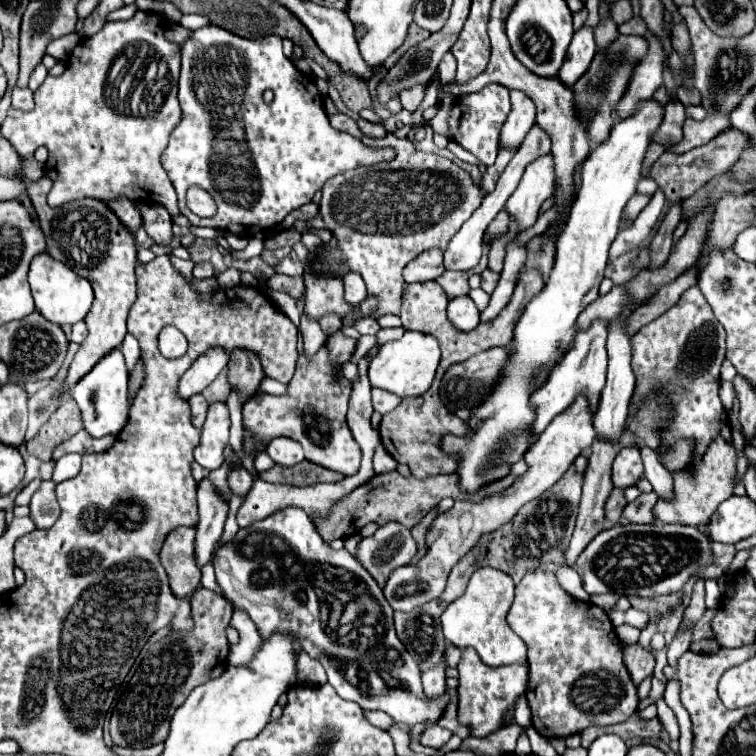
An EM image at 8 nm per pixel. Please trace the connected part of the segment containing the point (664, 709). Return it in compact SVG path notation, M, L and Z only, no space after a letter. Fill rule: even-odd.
M659 698L659 700L655 702L655 706L657 706L657 716L659 716L659 720L663 722L665 730L669 732L671 740L677 740L677 738L679 738L679 726L677 726L677 718L675 718L675 714L669 710L669 706L665 704L663 698Z

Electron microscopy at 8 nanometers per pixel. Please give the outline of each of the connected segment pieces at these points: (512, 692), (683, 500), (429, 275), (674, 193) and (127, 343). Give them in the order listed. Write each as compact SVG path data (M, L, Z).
M465 648L457 670L459 670L459 722L471 728L471 736L483 738L501 728L507 708L515 702L519 694L527 690L529 668L527 664L491 668L481 662L473 648Z
M697 286L689 288L679 302L669 308L665 314L661 314L657 320L653 320L651 324L643 326L633 338L633 372L637 376L637 386L635 386L635 394L637 396L645 396L651 390L655 390L655 384L659 384L659 388L663 386L665 392L669 392L671 400L675 402L675 420L671 420L671 428L663 432L663 446L659 450L659 454L671 450L671 446L681 440L681 438L691 438L695 440L695 450L693 450L693 460L689 462L687 468L673 472L675 476L675 500L673 502L665 502L659 500L655 506L655 516L657 520L665 522L665 524L687 524L687 526L699 526L699 524L707 524L713 516L713 512L717 510L717 506L727 500L729 496L733 496L733 476L735 476L735 448L731 442L731 426L727 420L727 412L719 400L719 368L721 362L725 358L725 330L723 326L715 320L715 314L711 312L711 306L707 304L707 300L703 300L703 294L699 292Z
M431 248L417 256L415 262L407 264L403 270L403 278L407 284L413 282L425 282L425 280L437 280L445 272L443 266L443 250Z
M727 130L723 134L719 134L717 138L713 138L707 146L701 146L701 148L695 148L693 152L687 152L683 156L677 156L677 154L671 154L671 152L665 152L661 154L661 158L653 164L651 168L651 178L659 184L659 188L663 188L665 192L665 198L669 202L677 202L679 198L681 200L687 200L695 190L699 190L701 186L705 186L705 182L715 174L723 174L731 164L735 164L735 160L739 158L739 152L745 148L747 140L743 136L741 130Z
M131 334L125 336L125 340L123 340L123 344L121 344L121 352L123 352L123 356L125 356L127 372L129 372L129 376L131 376L137 360L139 360L139 356L141 356L139 344L137 344L137 340L135 340Z

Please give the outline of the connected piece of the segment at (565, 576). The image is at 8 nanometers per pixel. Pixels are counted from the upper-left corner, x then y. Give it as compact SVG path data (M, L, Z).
M561 566L557 570L557 578L559 578L559 584L563 584L563 588L577 600L583 600L583 602L589 602L589 594L581 588L581 578L579 574L573 570L573 568L567 568L567 566Z

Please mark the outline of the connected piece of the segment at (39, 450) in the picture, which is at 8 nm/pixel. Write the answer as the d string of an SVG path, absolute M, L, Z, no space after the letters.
M63 396L59 408L51 414L51 418L39 428L37 436L27 442L27 452L37 456L39 460L51 460L51 452L63 440L75 436L83 428L79 408L71 396Z

